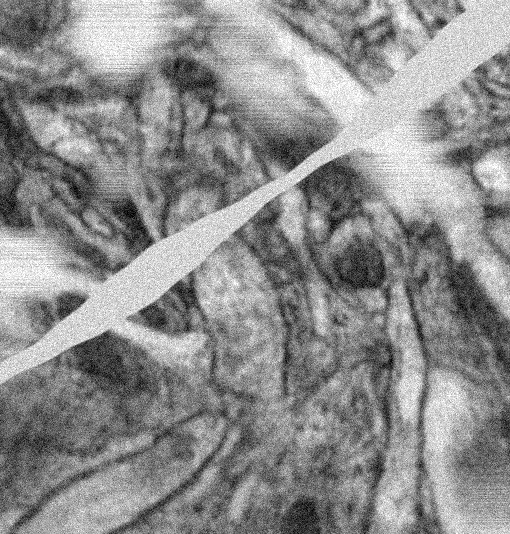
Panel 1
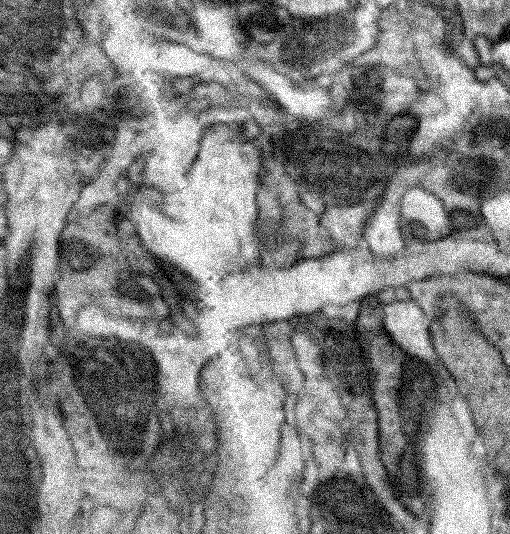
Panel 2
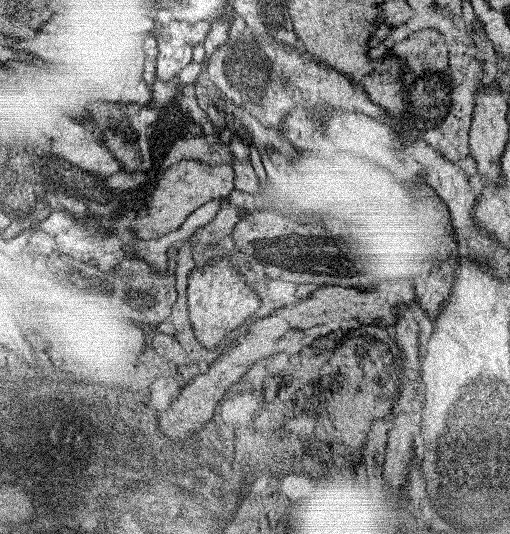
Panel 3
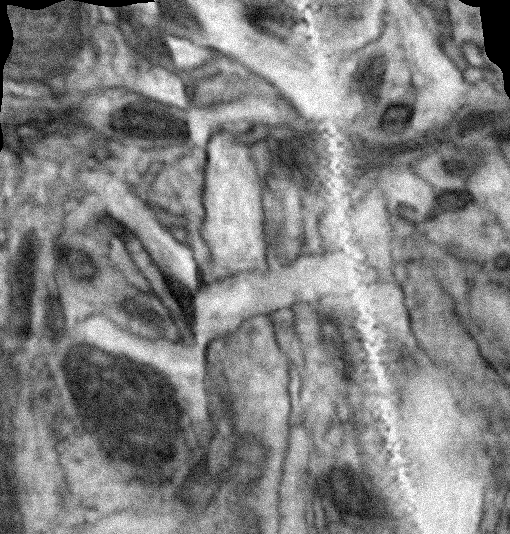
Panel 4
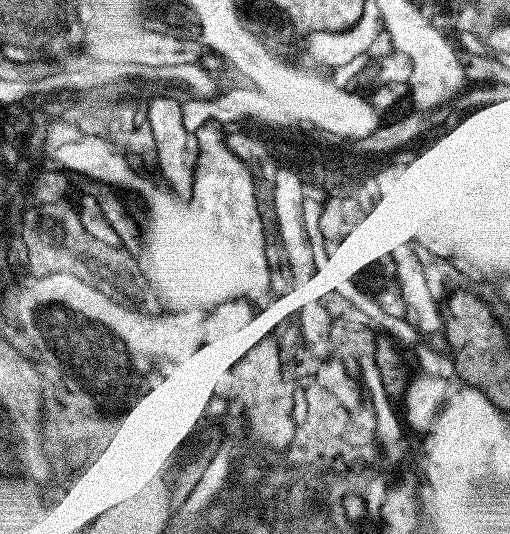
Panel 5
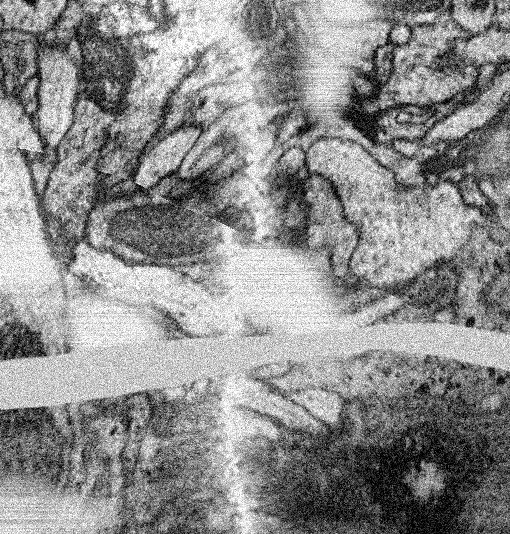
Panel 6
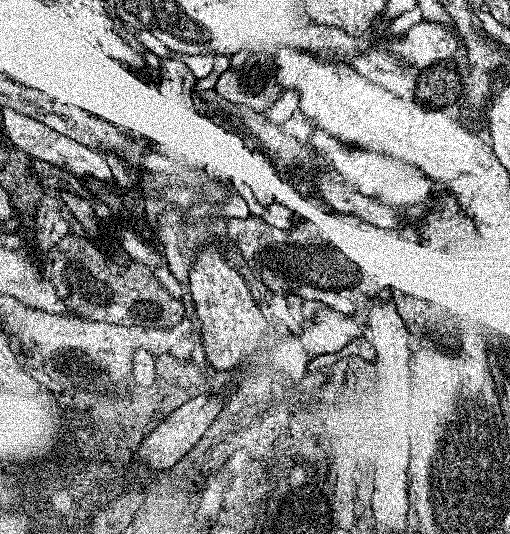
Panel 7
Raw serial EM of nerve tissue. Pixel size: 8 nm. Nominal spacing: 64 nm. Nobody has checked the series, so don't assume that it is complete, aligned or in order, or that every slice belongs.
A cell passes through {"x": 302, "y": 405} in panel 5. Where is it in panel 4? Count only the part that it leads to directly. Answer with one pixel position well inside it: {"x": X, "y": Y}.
{"x": 295, "y": 389}

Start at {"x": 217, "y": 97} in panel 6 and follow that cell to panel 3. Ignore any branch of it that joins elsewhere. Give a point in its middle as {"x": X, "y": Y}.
{"x": 303, "y": 131}

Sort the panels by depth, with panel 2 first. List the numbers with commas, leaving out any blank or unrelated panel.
2, 4, 5, 1, 7, 3, 6

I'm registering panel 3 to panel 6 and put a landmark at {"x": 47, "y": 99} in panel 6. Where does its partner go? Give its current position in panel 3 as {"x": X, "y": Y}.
{"x": 496, "y": 117}

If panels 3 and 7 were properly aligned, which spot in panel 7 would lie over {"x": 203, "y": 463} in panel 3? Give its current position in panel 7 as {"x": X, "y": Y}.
{"x": 184, "y": 477}

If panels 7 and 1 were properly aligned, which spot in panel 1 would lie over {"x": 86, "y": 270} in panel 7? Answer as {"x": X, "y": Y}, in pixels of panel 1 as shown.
{"x": 73, "y": 234}

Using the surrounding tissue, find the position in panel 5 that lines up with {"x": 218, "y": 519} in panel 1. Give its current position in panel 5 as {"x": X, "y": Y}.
{"x": 225, "y": 514}

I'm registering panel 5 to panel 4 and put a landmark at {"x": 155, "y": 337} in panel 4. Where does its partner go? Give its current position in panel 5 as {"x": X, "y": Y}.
{"x": 129, "y": 306}

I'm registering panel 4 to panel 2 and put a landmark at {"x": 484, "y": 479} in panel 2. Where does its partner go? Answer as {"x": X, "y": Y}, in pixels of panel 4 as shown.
{"x": 474, "y": 455}

